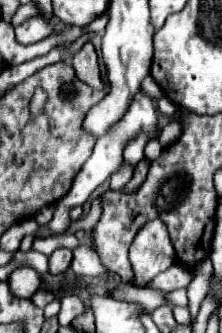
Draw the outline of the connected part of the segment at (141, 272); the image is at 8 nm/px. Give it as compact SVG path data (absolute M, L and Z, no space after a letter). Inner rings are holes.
M159 219L145 223L131 243L129 259L135 271L135 285L145 285L157 273L169 269L175 263L175 251L165 223Z

